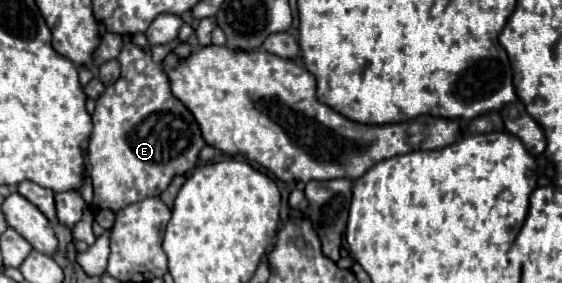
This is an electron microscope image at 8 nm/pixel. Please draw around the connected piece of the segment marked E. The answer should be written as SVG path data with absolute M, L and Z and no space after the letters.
M131 42L123 46L119 54L121 76L115 84L107 86L99 96L93 112L93 134L87 146L91 180L93 180L93 208L109 208L113 212L139 202L147 196L161 196L161 192L171 184L175 176L183 176L195 168L205 140L201 136L199 124L187 106L171 94L171 82L163 72L163 66L153 62L141 48Z

